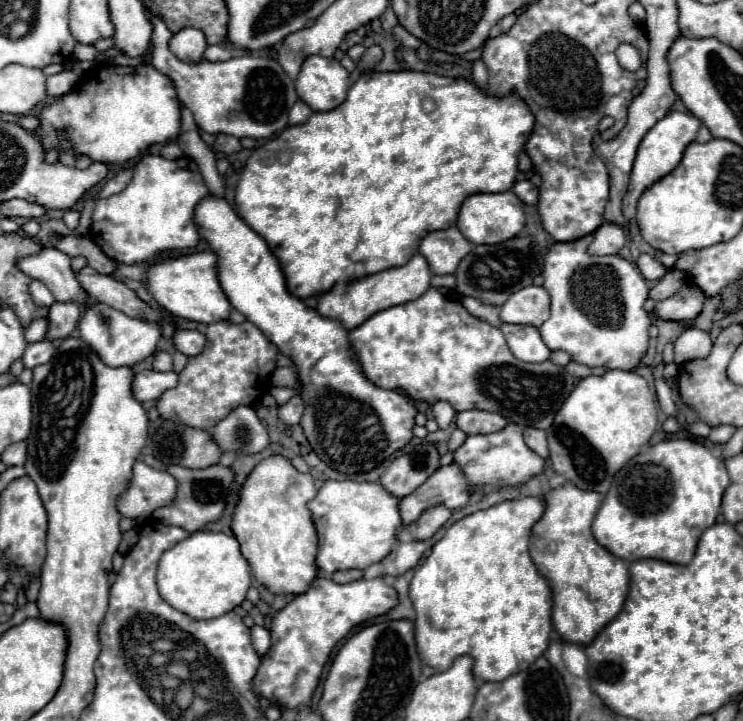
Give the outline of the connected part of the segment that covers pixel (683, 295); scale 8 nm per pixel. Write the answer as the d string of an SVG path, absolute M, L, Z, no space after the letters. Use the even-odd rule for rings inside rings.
M686 283L680 291L676 291L672 297L658 301L654 311L662 319L672 319L672 321L692 321L694 317L700 315L704 305L705 295L695 285Z

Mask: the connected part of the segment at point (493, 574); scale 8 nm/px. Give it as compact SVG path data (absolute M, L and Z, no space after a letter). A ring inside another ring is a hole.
M536 497L504 501L456 521L432 547L432 553L410 581L410 599L416 611L416 649L428 667L446 671L456 657L470 655L474 659L474 677L482 681L504 681L508 675L532 665L548 649L548 635L552 631L550 587L538 575L528 555L530 533L542 513L544 505Z

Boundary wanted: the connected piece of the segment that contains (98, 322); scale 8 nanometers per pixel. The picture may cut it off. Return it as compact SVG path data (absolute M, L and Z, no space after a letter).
M94 303L88 307L78 323L80 327L80 339L108 365L108 367L132 367L140 361L144 361L146 353L154 353L156 343L162 335L160 325L148 323L142 319L134 319L124 315L122 311L116 311L104 303Z

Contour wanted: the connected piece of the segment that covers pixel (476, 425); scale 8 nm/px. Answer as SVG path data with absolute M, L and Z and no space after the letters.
M462 411L456 417L456 425L468 435L486 435L502 431L508 421L502 415L488 413L488 411Z

